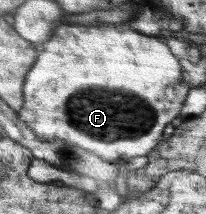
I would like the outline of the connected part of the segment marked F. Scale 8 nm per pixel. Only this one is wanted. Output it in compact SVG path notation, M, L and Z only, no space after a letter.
M124 24L58 26L37 56L23 84L24 102L17 112L19 119L36 133L38 140L66 141L106 162L124 164L132 158L147 156L162 141L164 128L179 116L190 90L182 80L179 60L170 54L168 46Z

